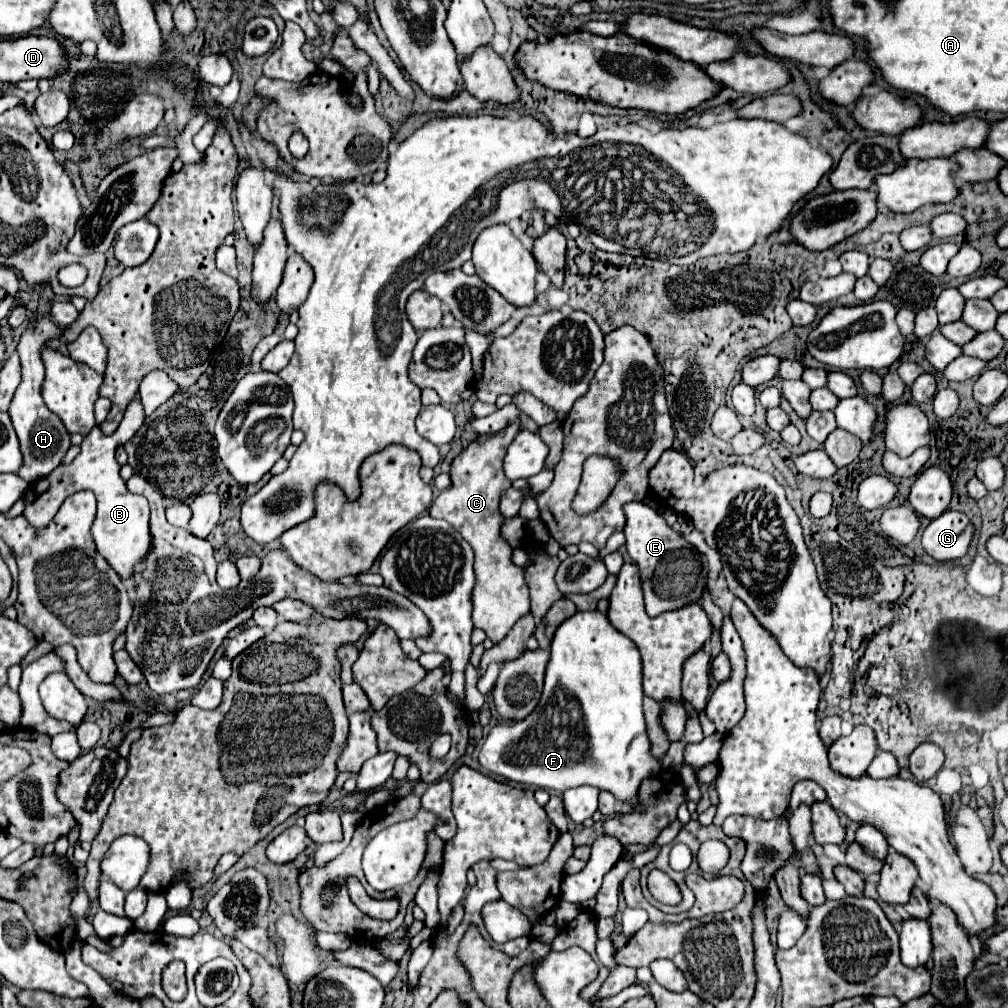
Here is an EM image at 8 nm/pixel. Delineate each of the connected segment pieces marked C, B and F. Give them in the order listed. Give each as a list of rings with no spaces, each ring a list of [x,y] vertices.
[[[508,426],[504,434],[480,436],[474,444],[470,444],[452,462],[452,468],[450,468],[452,488],[448,488],[446,492],[440,492],[428,510],[432,518],[442,518],[450,526],[454,526],[476,552],[476,562],[474,562],[476,586],[472,594],[472,602],[474,602],[472,620],[474,620],[474,626],[484,630],[494,644],[502,642],[506,634],[512,630],[512,626],[530,612],[530,596],[524,580],[524,570],[512,564],[512,558],[510,558],[512,548],[500,538],[500,526],[504,516],[500,514],[498,498],[504,488],[510,488],[510,482],[504,476],[502,464],[504,464],[506,448],[510,446],[516,432],[518,432],[518,426]]]
[[[138,392],[128,405],[118,429],[112,436],[102,434],[100,428],[96,426],[88,434],[88,438],[82,440],[80,454],[74,458],[74,462],[68,466],[58,466],[56,470],[52,470],[52,474],[46,476],[50,486],[42,494],[32,498],[32,502],[28,500],[28,494],[26,494],[24,516],[28,518],[28,522],[36,530],[42,530],[48,526],[48,522],[52,522],[58,508],[66,500],[66,496],[80,492],[80,490],[92,490],[96,494],[96,500],[98,500],[98,516],[96,516],[94,526],[92,526],[92,536],[94,536],[98,552],[118,572],[118,576],[122,580],[134,578],[140,572],[136,568],[136,558],[140,558],[140,554],[148,554],[152,550],[152,534],[150,534],[150,524],[148,524],[148,520],[150,520],[148,500],[144,496],[132,494],[126,488],[126,482],[122,480],[122,476],[118,472],[120,464],[114,458],[116,448],[126,444],[126,440],[130,440],[136,434],[136,430],[140,428],[142,422],[144,422],[144,410],[142,410]]]
[[[592,610],[578,612],[560,624],[550,652],[552,656],[546,666],[544,690],[538,706],[528,714],[528,718],[516,724],[494,726],[488,732],[478,756],[482,768],[506,780],[544,790],[566,792],[568,788],[590,784],[614,794],[620,802],[628,802],[634,812],[640,812],[640,784],[660,774],[662,764],[650,752],[650,738],[642,710],[642,664],[636,644],[632,644],[628,636],[620,634],[608,622],[606,614]]]

